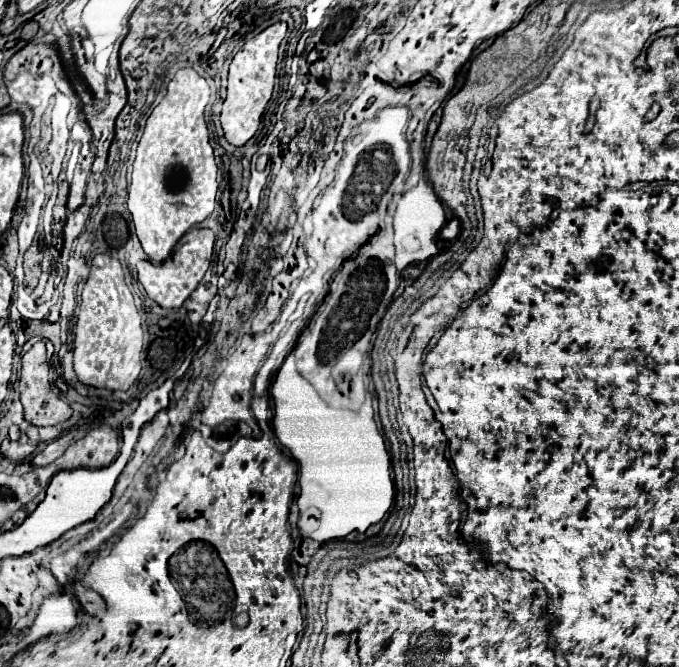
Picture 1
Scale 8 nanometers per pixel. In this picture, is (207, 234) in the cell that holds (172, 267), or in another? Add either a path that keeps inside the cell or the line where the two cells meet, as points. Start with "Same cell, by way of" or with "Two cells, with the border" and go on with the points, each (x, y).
Same cell, by way of (183, 252)

